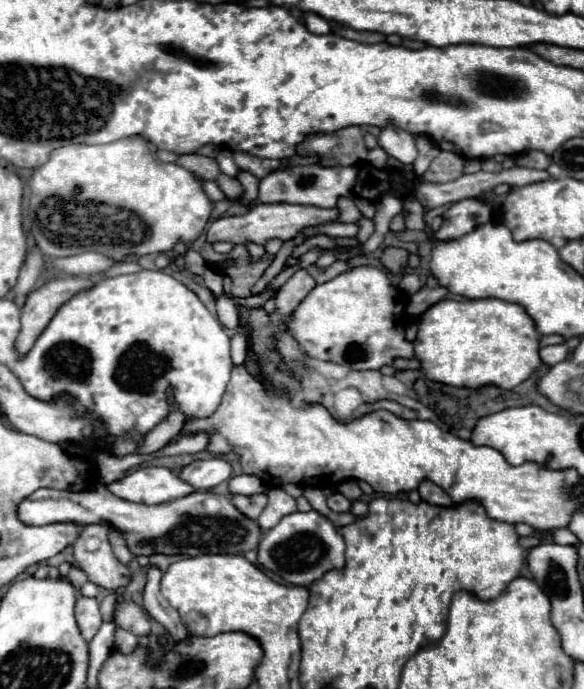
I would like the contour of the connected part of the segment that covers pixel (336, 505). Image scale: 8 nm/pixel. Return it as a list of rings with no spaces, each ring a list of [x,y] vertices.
[[[333,493],[333,495],[327,499],[327,507],[329,507],[333,513],[349,513],[349,511],[351,511],[351,501],[345,499],[341,493]]]

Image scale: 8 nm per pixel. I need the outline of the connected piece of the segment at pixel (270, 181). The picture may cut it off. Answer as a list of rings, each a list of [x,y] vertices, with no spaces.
[[[295,165],[285,171],[269,173],[259,185],[259,203],[297,203],[315,207],[335,207],[341,197],[353,197],[357,183],[357,167],[325,167],[325,165]]]

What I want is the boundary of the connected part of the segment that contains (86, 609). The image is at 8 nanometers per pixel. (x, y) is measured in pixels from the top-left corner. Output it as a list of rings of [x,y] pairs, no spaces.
[[[81,595],[75,603],[75,617],[77,617],[77,625],[79,625],[83,639],[91,641],[103,623],[97,601]]]

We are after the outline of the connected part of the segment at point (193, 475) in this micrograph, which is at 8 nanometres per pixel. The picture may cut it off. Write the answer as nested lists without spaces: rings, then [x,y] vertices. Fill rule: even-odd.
[[[211,457],[203,461],[193,461],[179,473],[181,479],[197,489],[211,489],[227,479],[231,479],[231,463],[223,457]]]

